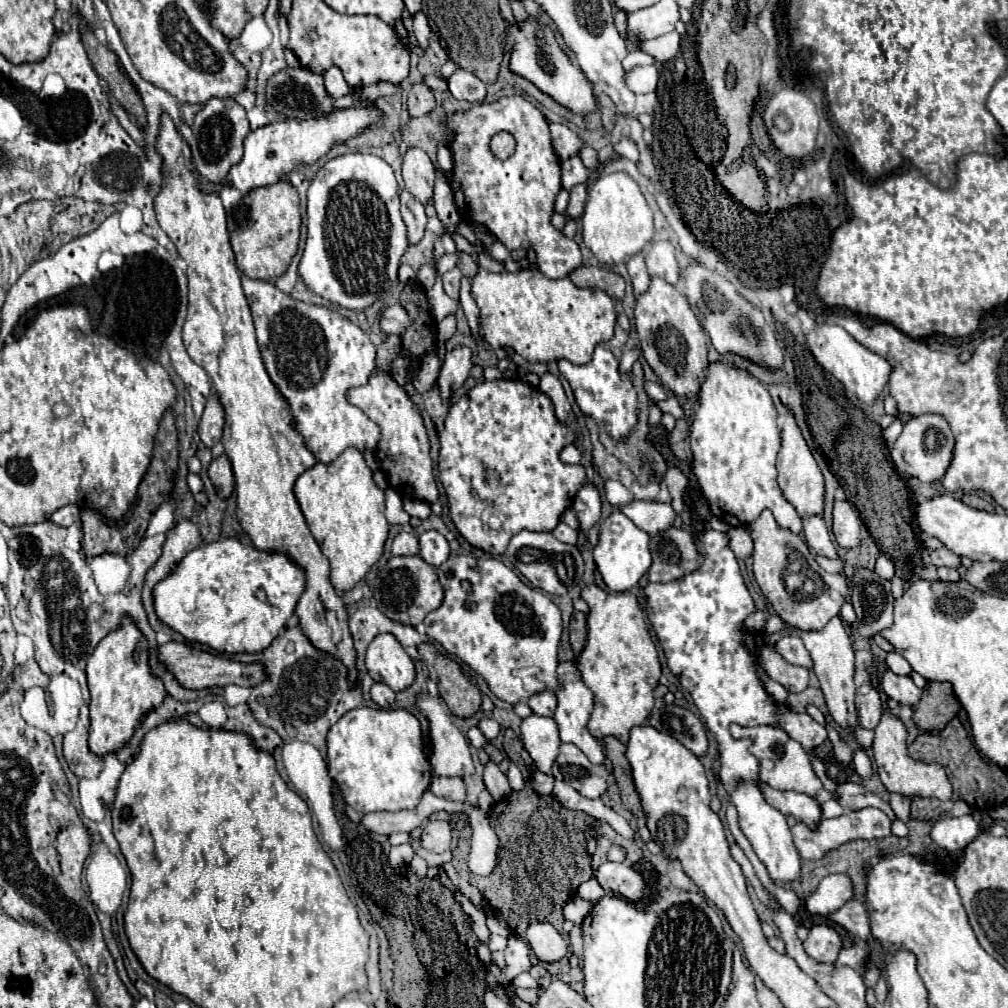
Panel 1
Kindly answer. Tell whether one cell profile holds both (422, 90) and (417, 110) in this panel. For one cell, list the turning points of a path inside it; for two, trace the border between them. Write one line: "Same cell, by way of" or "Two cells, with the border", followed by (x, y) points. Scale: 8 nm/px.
Same cell, by way of (419, 108)

